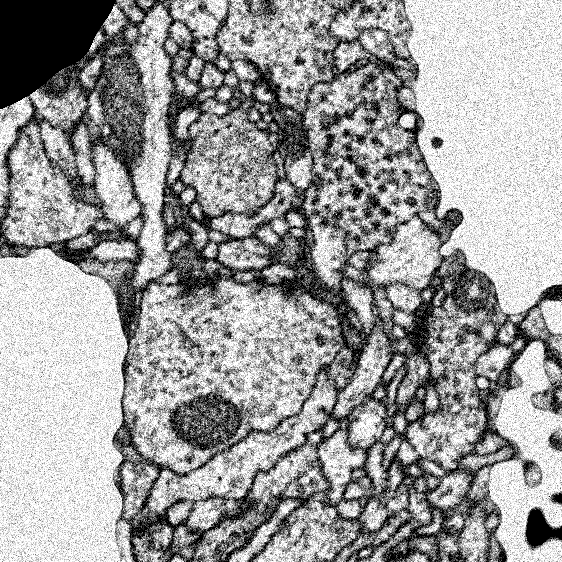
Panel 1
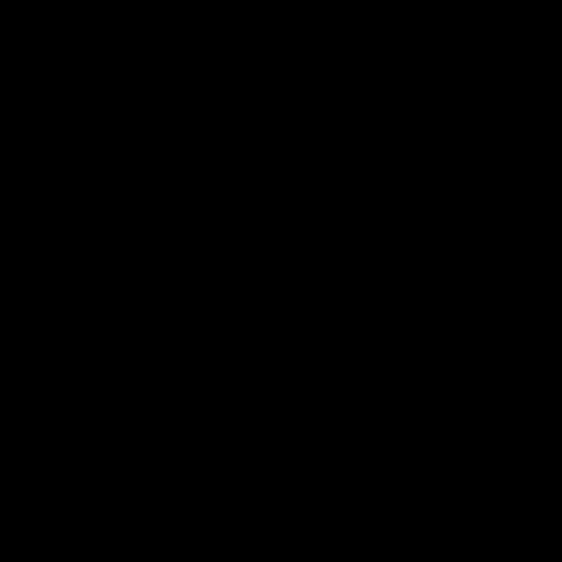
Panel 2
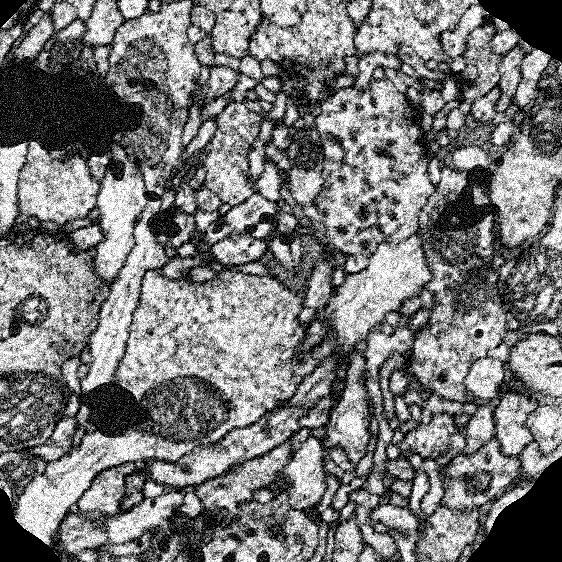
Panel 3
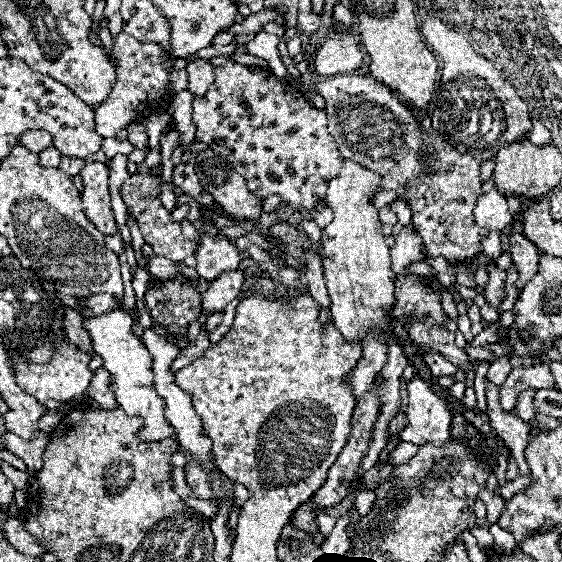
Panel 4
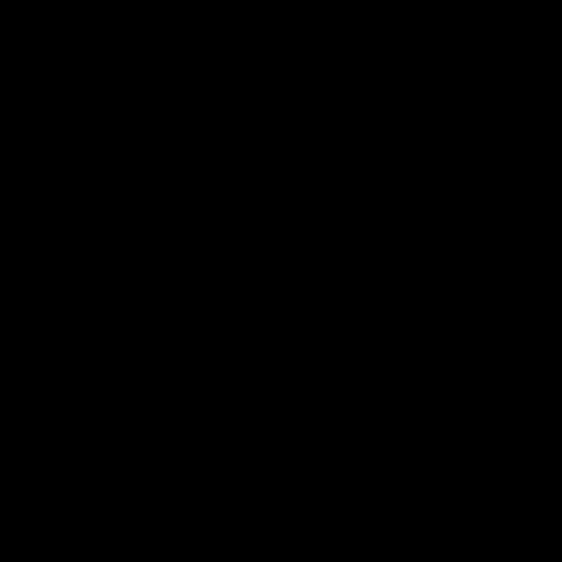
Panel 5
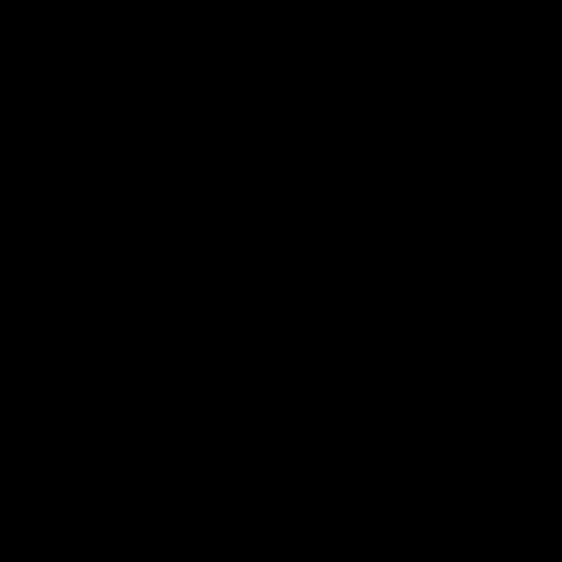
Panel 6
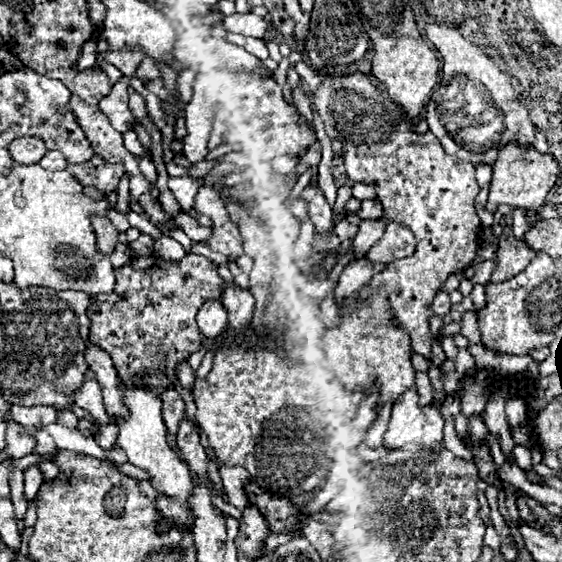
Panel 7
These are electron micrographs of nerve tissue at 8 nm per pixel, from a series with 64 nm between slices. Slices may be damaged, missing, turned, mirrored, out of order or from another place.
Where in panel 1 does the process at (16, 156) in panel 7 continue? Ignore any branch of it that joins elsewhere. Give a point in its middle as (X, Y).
(180, 34)

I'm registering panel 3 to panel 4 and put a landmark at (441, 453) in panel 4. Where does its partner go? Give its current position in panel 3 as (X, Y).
(280, 516)

